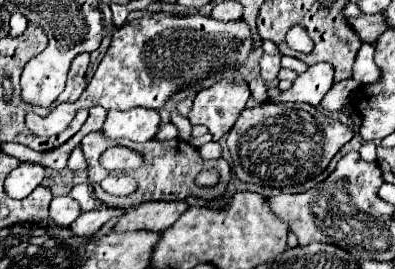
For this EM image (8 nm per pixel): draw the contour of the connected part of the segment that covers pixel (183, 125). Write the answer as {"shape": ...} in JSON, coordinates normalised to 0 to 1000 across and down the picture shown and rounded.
{"shape":[[[448,405],[433,416],[433,454],[448,472],[453,487],[453,517],[476,528],[484,513],[486,465],[481,450],[461,431]]]}

